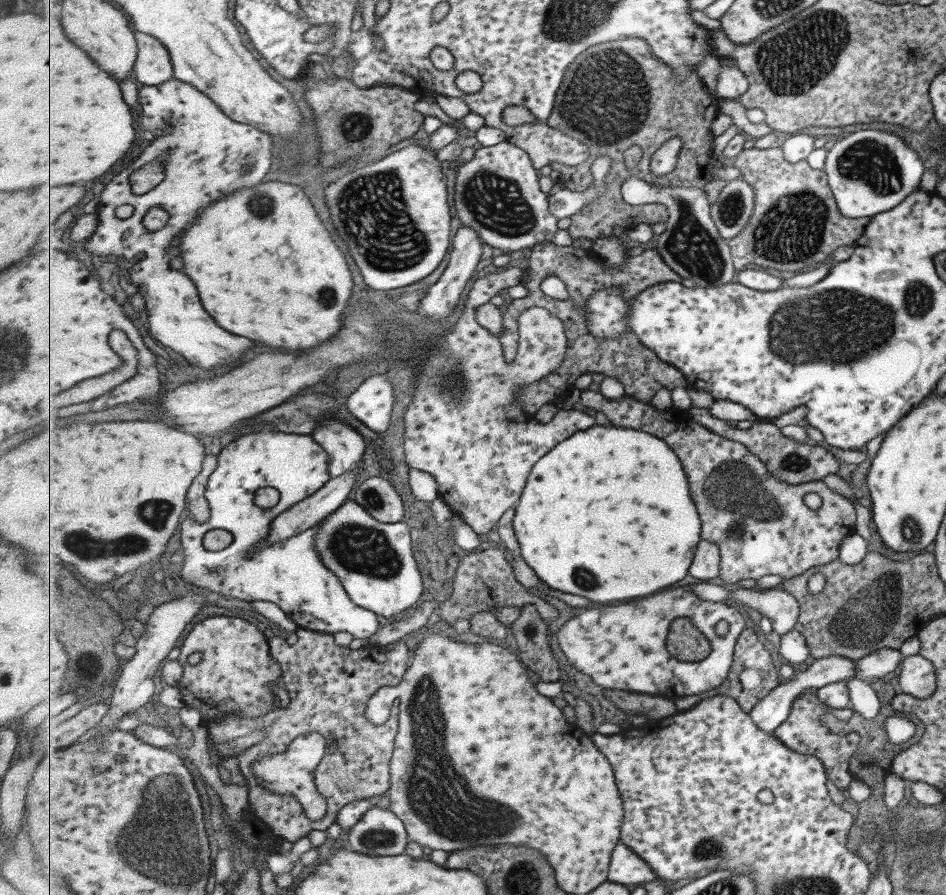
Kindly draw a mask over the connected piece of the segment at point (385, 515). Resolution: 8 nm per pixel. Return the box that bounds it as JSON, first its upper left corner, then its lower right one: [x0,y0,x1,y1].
[353,474,405,523]

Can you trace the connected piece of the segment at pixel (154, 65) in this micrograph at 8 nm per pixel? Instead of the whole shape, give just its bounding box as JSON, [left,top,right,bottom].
[134,28,174,86]

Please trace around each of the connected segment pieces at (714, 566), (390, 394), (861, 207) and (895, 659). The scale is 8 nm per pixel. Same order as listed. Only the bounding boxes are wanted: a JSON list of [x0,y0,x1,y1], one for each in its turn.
[[690,539,722,581],[346,374,395,432],[824,129,923,219],[855,648,903,681]]

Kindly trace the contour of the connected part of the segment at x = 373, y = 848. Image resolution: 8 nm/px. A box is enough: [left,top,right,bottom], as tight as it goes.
[348,807,410,856]

